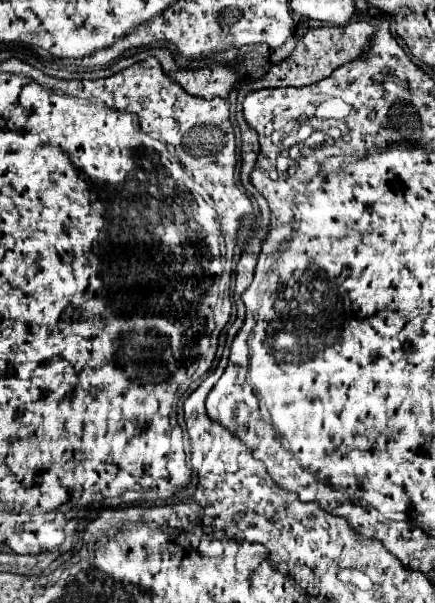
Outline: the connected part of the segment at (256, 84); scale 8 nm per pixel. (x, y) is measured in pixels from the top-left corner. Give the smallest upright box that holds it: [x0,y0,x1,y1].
[240,22,374,96]

